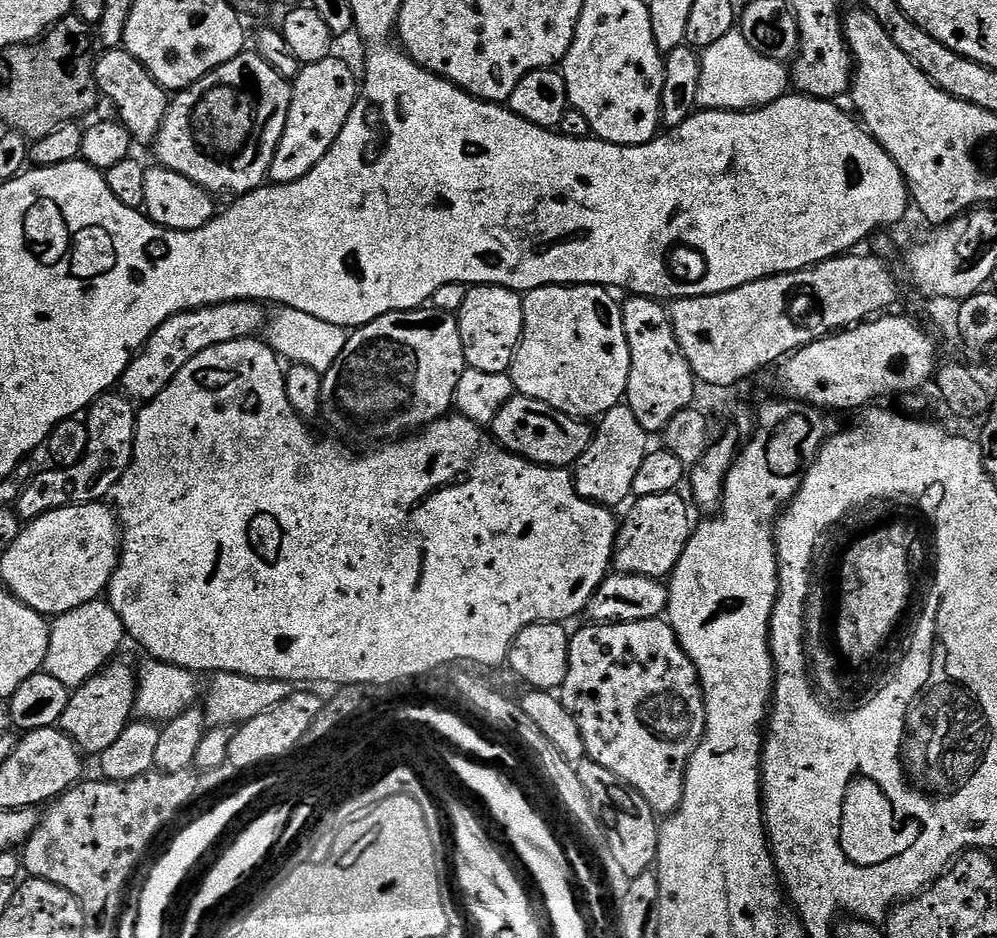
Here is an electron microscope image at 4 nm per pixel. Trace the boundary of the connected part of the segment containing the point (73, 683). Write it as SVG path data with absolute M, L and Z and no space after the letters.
M104 598L91 600L86 606L78 606L51 621L43 671L48 672L50 678L58 678L58 682L70 690L81 688L119 653L116 651L123 640L126 640L126 633L122 618L118 618L112 605Z

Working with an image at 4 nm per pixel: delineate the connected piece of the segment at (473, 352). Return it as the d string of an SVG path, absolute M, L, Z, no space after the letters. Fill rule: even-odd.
M497 284L469 287L458 319L465 365L474 370L486 370L490 374L508 372L524 333L524 302L521 293Z

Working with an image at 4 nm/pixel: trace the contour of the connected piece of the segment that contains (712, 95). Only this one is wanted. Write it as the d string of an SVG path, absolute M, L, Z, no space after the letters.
M734 30L730 34L726 34L726 38L718 38L718 42L714 42L714 46L703 49L700 59L700 77L698 78L698 92L696 103L704 110L755 110L763 105L772 104L778 98L789 95L790 92L790 72L781 61L770 58L766 54L762 54L758 50L754 50L754 46L750 46L750 42L746 42L746 38L739 30Z

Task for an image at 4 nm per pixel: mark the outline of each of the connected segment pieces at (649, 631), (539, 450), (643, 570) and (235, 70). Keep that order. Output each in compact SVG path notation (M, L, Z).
M667 619L639 620L625 624L589 623L587 627L581 632L573 631L568 642L568 649L570 650L568 669L566 670L566 678L558 690L562 706L566 706L566 710L570 710L570 714L574 718L574 722L578 722L578 730L582 733L584 754L587 759L598 762L598 766L606 766L606 770L610 770L610 774L618 774L618 778L622 778L622 782L626 782L631 788L638 790L638 794L642 794L642 798L646 798L646 802L650 802L650 806L658 814L671 814L682 802L684 775L694 750L700 745L700 740L704 736L706 702L704 701L704 691L700 685L700 672L694 666L692 659L682 650L676 632Z
M516 394L498 410L490 432L500 447L515 456L535 464L547 464L550 468L568 468L575 465L576 460L582 458L586 446L590 446L594 428L579 416L559 412L554 410L554 406L546 406L546 402Z
M674 491L641 496L635 501L636 505L622 516L612 551L612 568L615 571L650 576L655 580L671 577L694 527L694 520L688 517L689 501L684 501L680 495L679 491Z
M239 52L171 97L154 141L155 163L190 178L207 192L244 196L265 183L291 101L292 84L283 80L259 52Z

